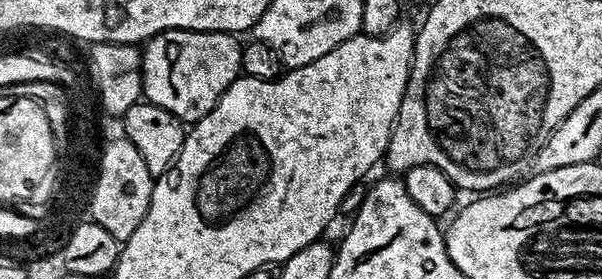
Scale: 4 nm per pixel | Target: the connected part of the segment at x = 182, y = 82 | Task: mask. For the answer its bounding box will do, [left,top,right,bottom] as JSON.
[143,28,241,122]

